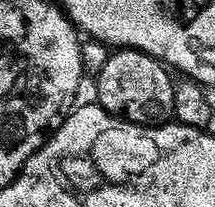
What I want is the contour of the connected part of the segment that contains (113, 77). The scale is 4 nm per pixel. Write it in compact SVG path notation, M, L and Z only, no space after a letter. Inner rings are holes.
M131 47L111 50L104 69L96 72L98 96L96 102L110 115L125 119L127 123L157 125L169 120L173 112L175 80L170 80L171 72L166 64L152 58L148 53Z

